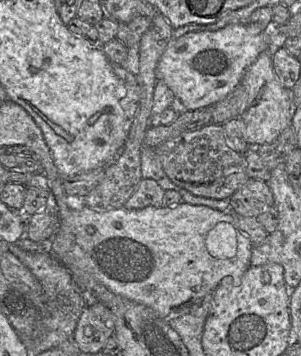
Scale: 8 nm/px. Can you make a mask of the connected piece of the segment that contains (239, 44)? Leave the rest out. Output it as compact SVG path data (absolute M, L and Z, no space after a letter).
M229 24L216 31L188 32L177 39L171 39L157 65L157 81L163 80L188 110L210 107L229 95L241 83L247 69L260 53L267 50L270 36L264 34L265 30L252 34L247 25Z

